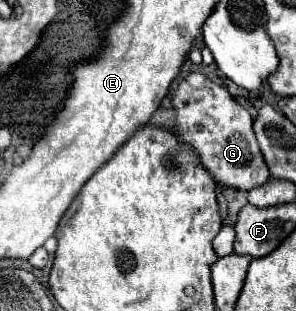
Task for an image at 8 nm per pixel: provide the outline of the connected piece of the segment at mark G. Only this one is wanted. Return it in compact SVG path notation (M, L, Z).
M190 74L186 80L182 80L172 102L178 116L176 136L180 144L188 144L200 154L204 166L218 184L238 190L252 190L270 178L253 131L252 117L244 106L240 106L228 94L228 90L224 90L224 86L210 82L202 74Z

